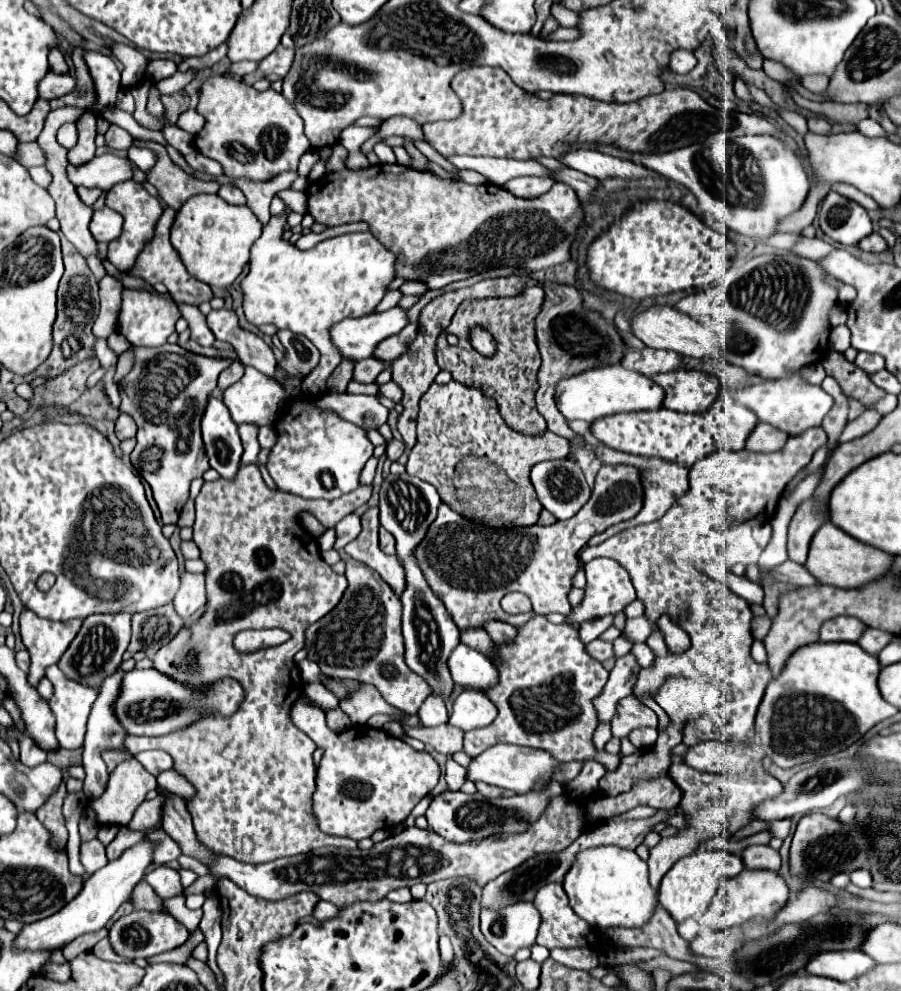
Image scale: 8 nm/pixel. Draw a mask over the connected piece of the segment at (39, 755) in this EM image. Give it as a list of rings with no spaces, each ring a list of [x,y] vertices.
[[[22,734],[22,736],[18,738],[18,744],[20,744],[20,760],[22,760],[26,766],[36,766],[36,764],[40,764],[40,762],[46,760],[44,750],[40,750],[40,748],[32,742],[32,738],[28,738],[26,734]]]

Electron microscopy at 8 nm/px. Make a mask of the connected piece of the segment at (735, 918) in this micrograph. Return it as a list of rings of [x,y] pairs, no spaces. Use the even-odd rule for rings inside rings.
[[[744,868],[736,878],[722,878],[720,888],[704,914],[706,924],[712,930],[728,930],[734,926],[742,926],[744,922],[764,916],[772,918],[776,910],[780,910],[788,902],[788,886],[784,878],[774,870],[748,870]]]

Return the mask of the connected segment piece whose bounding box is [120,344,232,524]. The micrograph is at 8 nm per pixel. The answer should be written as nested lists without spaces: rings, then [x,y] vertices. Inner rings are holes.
[[[178,344],[134,348],[134,354],[136,366],[120,384],[120,410],[130,414],[138,424],[138,442],[130,460],[140,476],[150,484],[162,524],[176,524],[180,510],[188,500],[190,482],[210,468],[200,436],[200,418],[210,392],[216,388],[220,372],[230,366],[232,360],[190,354]],[[184,414],[188,414],[188,424],[182,420]]]

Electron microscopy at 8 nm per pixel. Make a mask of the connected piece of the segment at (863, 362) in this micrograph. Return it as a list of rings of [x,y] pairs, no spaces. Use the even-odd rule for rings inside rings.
[[[858,352],[856,362],[858,368],[862,368],[866,374],[874,374],[876,370],[884,368],[884,358],[878,354],[868,354],[868,352]]]

